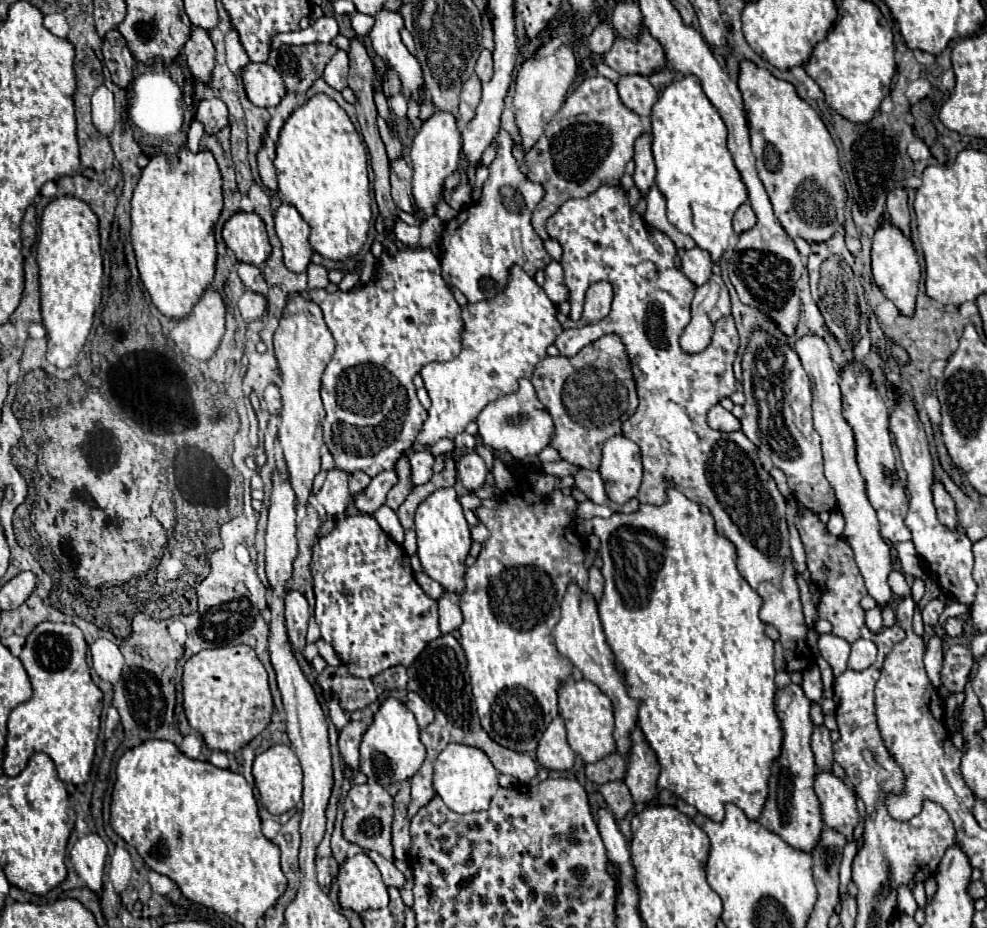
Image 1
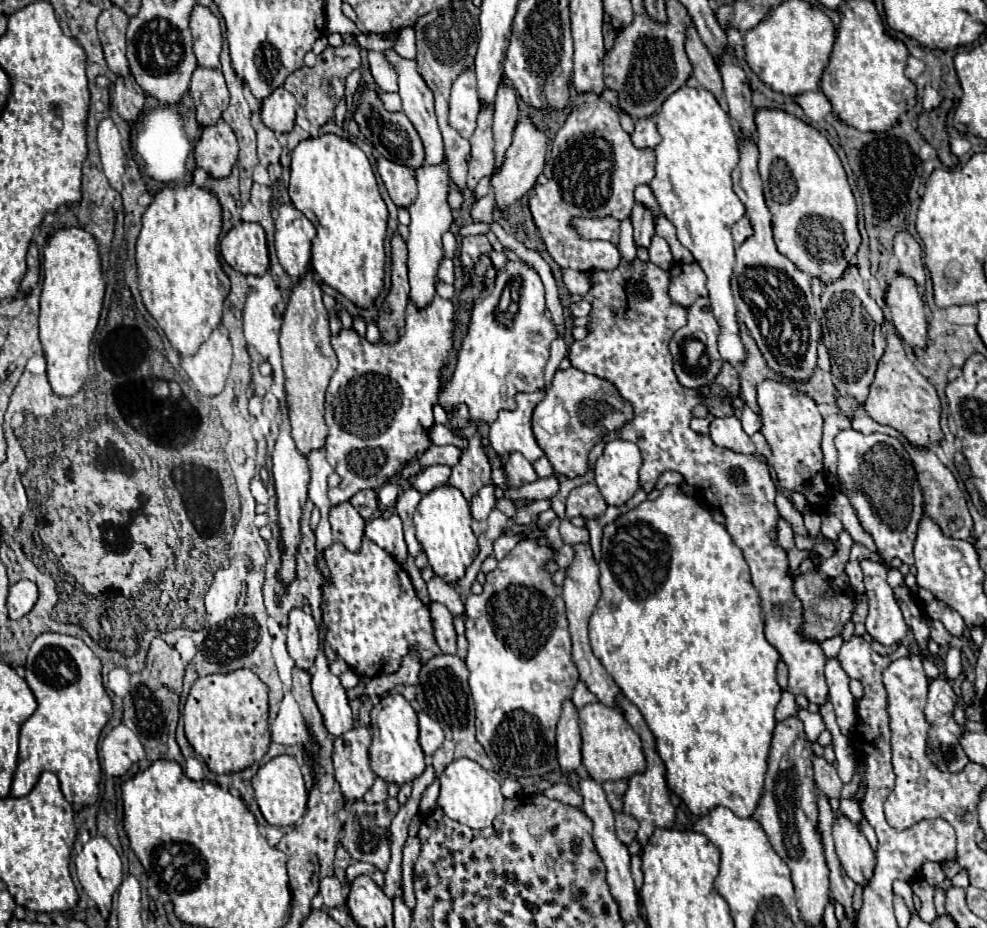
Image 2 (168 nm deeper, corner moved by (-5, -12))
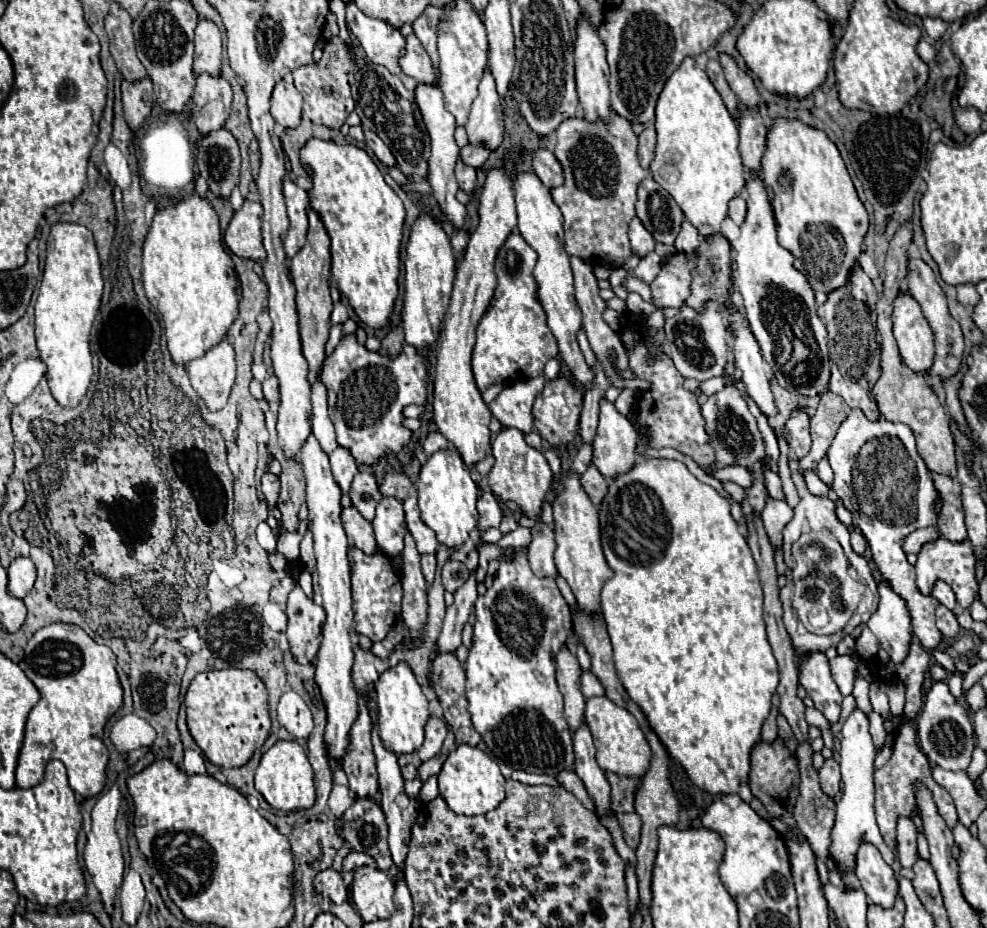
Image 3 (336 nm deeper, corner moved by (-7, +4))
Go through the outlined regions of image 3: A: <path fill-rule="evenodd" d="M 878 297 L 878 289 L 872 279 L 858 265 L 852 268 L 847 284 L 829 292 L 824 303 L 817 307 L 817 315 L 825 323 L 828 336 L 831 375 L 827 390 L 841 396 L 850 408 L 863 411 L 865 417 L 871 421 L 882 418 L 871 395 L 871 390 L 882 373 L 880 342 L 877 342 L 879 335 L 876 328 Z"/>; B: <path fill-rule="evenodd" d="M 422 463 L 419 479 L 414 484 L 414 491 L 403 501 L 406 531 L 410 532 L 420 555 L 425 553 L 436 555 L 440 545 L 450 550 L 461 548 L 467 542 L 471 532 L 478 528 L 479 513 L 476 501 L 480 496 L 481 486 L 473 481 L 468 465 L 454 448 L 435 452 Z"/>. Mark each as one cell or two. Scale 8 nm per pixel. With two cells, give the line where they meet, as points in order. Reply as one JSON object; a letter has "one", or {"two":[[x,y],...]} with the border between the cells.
{"A":"one","B":{"two":[[414,490],[417,496],[419,517],[434,533],[436,542],[439,545]]}}

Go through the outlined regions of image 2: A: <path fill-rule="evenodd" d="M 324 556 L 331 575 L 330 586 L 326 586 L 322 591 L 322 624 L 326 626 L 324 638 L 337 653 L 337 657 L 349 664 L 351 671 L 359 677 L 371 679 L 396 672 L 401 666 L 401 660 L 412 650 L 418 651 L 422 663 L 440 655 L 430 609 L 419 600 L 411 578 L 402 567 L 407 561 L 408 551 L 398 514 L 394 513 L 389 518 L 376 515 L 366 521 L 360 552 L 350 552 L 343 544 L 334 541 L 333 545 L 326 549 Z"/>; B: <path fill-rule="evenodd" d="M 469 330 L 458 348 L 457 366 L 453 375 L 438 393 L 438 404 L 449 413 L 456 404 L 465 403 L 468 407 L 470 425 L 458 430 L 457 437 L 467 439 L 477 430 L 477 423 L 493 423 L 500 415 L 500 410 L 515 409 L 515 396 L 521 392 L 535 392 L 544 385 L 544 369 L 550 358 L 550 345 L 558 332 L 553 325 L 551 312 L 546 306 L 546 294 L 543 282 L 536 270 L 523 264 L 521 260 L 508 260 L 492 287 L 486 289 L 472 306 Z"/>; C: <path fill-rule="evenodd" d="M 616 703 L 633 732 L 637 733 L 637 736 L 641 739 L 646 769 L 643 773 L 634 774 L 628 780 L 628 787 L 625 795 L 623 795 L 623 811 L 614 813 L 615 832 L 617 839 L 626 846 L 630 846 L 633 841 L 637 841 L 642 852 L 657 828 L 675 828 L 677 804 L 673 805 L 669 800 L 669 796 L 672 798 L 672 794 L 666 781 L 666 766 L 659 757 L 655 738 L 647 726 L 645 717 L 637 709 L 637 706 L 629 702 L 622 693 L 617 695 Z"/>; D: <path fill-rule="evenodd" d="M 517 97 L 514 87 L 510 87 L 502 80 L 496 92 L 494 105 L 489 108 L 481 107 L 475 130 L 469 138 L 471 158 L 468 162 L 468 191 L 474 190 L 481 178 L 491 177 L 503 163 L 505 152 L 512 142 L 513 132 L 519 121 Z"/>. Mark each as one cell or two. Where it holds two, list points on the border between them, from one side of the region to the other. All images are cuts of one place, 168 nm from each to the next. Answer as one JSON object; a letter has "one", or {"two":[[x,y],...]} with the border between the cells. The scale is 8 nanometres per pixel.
{"A":{"two":[[364,537],[382,547],[401,565]]},"B":"one","C":{"two":[[621,811],[630,815],[637,822],[636,840]]},"D":{"two":[[493,106],[491,131],[494,141],[493,151],[496,168]]}}

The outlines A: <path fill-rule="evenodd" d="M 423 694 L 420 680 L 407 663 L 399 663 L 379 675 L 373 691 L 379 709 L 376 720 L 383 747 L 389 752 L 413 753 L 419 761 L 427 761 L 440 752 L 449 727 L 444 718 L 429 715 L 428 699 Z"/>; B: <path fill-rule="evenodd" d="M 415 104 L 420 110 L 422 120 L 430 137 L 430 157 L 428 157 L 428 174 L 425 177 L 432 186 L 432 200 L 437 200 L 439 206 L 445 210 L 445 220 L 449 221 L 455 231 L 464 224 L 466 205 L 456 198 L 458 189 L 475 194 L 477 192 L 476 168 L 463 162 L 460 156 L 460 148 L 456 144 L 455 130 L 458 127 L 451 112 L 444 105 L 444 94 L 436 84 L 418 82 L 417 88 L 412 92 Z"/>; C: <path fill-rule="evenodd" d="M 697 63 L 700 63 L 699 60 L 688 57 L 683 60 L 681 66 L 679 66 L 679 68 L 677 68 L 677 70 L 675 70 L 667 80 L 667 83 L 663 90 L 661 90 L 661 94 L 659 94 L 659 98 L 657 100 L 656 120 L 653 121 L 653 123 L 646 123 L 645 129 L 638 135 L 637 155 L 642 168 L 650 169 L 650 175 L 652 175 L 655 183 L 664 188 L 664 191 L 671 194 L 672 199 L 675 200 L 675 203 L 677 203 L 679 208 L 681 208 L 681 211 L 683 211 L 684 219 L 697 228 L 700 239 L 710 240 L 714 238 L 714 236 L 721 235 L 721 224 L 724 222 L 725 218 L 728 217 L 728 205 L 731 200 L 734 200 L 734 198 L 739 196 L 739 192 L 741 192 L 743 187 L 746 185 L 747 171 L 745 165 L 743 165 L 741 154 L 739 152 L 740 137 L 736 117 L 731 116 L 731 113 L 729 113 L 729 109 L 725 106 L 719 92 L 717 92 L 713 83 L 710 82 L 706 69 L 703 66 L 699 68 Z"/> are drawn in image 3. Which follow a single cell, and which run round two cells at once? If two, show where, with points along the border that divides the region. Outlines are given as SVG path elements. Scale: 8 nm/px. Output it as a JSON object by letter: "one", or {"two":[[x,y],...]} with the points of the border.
{"A":{"two":[[429,715],[423,727],[423,741],[415,753]]},"B":{"two":[[459,154],[453,169],[454,178],[459,188]]},"C":{"two":[[653,123],[656,137],[653,157],[647,166],[648,168]]}}

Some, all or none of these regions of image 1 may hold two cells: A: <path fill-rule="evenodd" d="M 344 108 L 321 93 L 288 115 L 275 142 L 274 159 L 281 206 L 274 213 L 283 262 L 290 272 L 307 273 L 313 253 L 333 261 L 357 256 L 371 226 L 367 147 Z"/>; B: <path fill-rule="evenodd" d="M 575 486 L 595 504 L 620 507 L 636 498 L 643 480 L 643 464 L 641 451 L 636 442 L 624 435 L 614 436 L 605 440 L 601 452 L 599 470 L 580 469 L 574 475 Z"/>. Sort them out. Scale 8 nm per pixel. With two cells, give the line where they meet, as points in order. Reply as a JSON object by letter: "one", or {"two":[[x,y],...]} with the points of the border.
{"A":{"two":[[282,203],[290,204],[309,225],[308,243],[314,251]]},"B":{"two":[[599,470],[604,484],[604,491],[610,503]]}}

